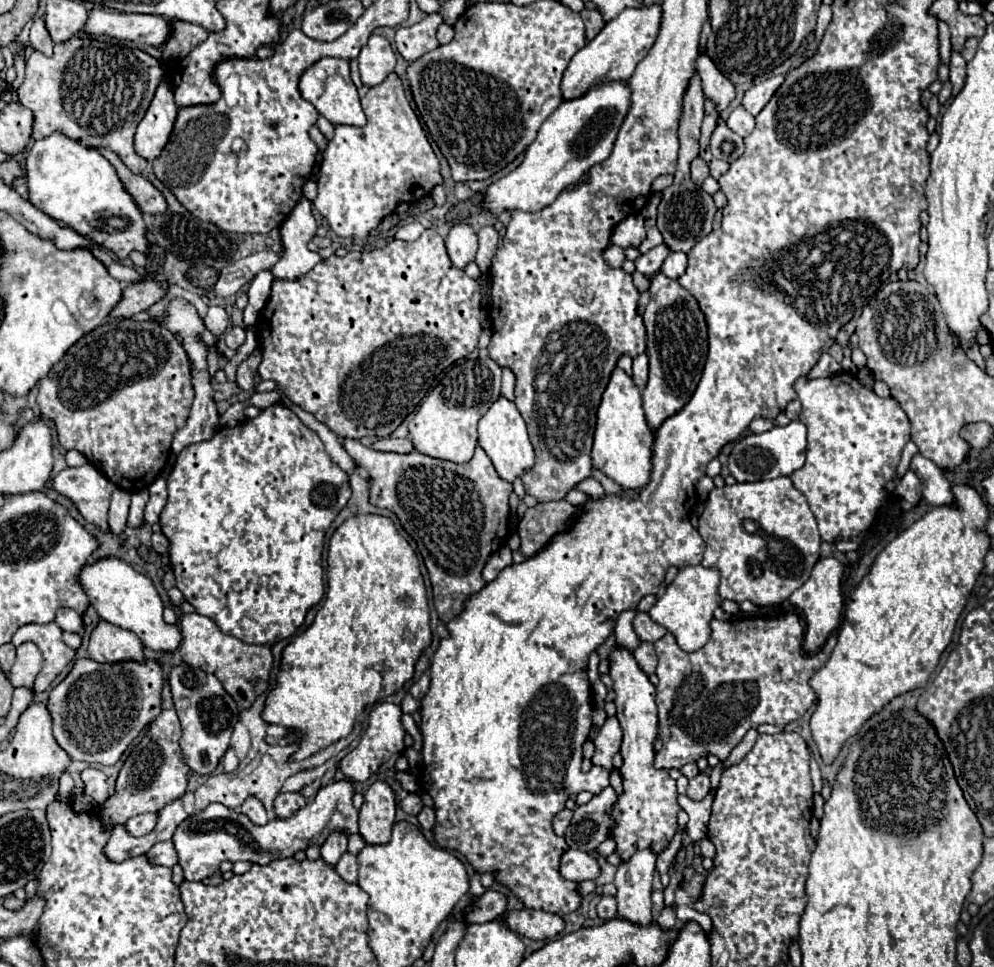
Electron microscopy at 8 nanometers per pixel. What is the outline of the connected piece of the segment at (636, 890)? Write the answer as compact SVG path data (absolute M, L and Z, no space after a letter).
M640 850L628 862L618 866L614 878L616 902L618 902L616 918L640 926L648 926L654 920L650 902L654 864L656 854L650 850Z

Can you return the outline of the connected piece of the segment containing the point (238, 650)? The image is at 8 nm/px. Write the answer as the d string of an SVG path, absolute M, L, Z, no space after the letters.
M184 614L180 620L180 654L186 664L202 668L204 672L214 674L222 684L224 690L236 700L240 708L250 708L254 698L268 690L268 672L272 666L272 652L268 646L256 646L246 644L234 636L224 634L214 620L202 616L202 614Z

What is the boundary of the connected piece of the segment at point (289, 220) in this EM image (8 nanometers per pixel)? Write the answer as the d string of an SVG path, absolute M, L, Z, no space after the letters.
M302 198L296 208L286 216L284 224L280 226L280 232L286 252L272 266L272 274L276 278L294 280L312 270L321 261L320 256L311 255L307 247L308 242L316 236L316 222L312 216L310 202L306 198Z

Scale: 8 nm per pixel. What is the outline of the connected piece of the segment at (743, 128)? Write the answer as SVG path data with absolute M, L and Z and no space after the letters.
M738 106L738 108L732 110L732 114L726 120L726 124L728 124L730 130L734 130L738 136L744 138L744 136L748 136L754 130L754 116L748 114L742 106Z

